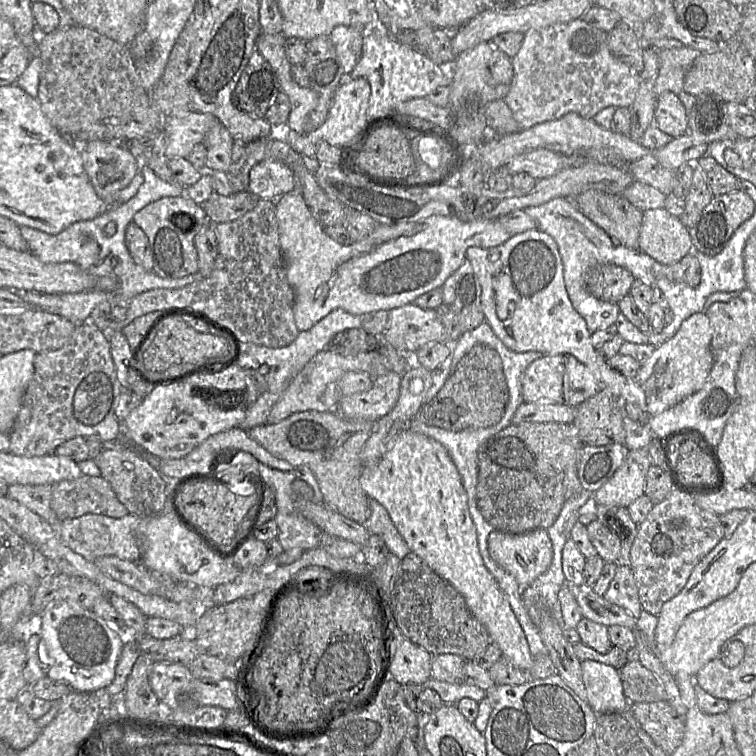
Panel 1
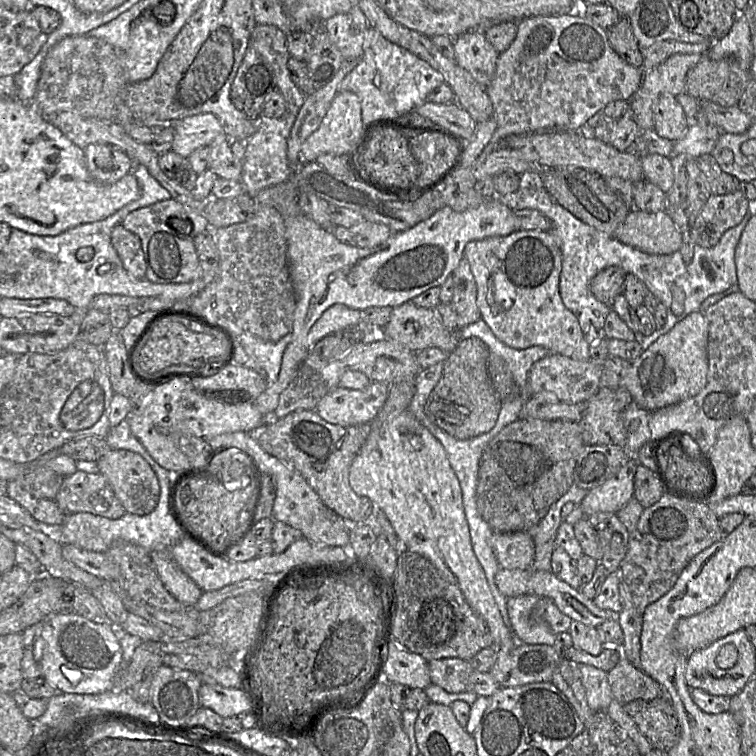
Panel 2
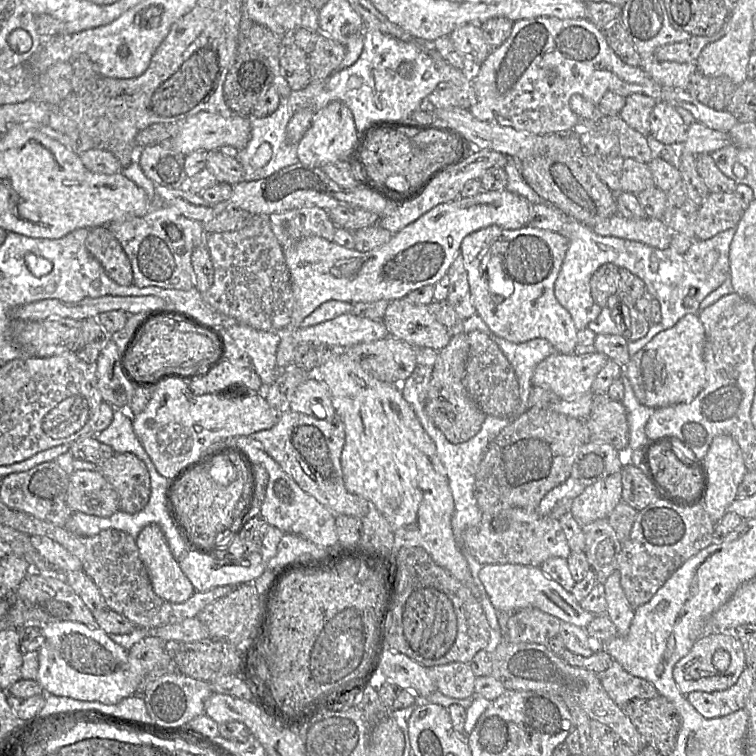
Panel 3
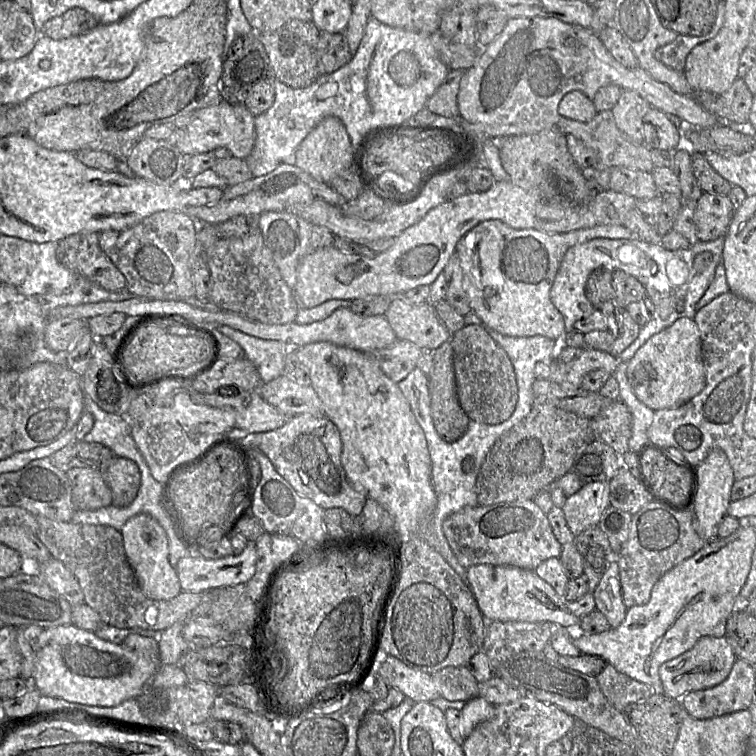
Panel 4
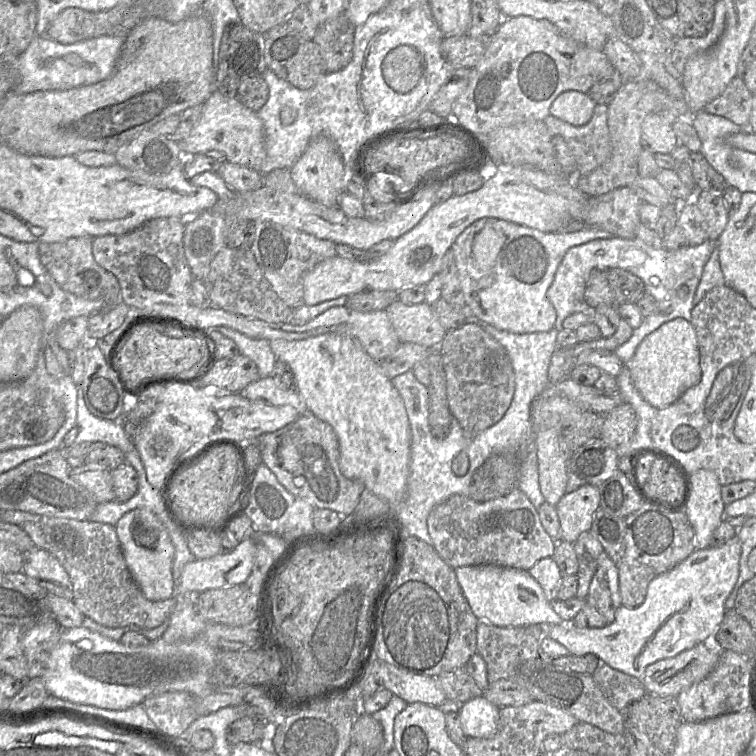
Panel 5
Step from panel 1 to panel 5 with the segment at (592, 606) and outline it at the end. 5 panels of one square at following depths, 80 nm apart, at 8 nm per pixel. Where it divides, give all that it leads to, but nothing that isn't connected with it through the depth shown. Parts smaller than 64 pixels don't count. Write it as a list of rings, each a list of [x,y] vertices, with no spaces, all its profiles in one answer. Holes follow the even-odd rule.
[[[463,566],[455,569],[458,583],[479,621],[498,627],[537,624],[559,625],[563,620],[553,610],[540,584],[526,570],[501,566]]]

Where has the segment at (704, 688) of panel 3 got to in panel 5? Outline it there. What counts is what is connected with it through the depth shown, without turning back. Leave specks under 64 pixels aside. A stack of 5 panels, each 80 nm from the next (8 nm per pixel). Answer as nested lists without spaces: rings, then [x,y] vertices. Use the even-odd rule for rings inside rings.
[[[713,638],[707,639],[673,658],[659,660],[647,666],[642,683],[647,693],[676,697],[682,690],[700,682],[713,671],[722,651],[722,648]]]

